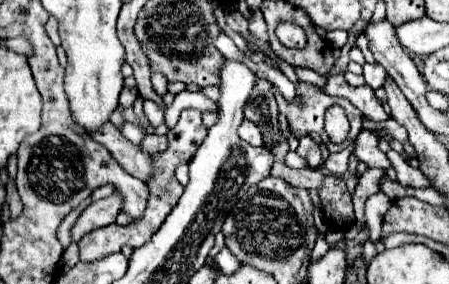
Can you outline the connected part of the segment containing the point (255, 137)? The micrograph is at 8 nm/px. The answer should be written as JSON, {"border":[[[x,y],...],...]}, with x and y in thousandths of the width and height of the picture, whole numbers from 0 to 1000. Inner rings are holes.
{"border":[[[539,423],[535,451],[530,451],[530,472],[535,472],[539,493],[548,493],[548,500],[561,507],[561,514],[588,514],[588,479],[584,479],[584,465],[579,465],[575,444],[570,444],[566,430],[557,430],[557,423]]]}

